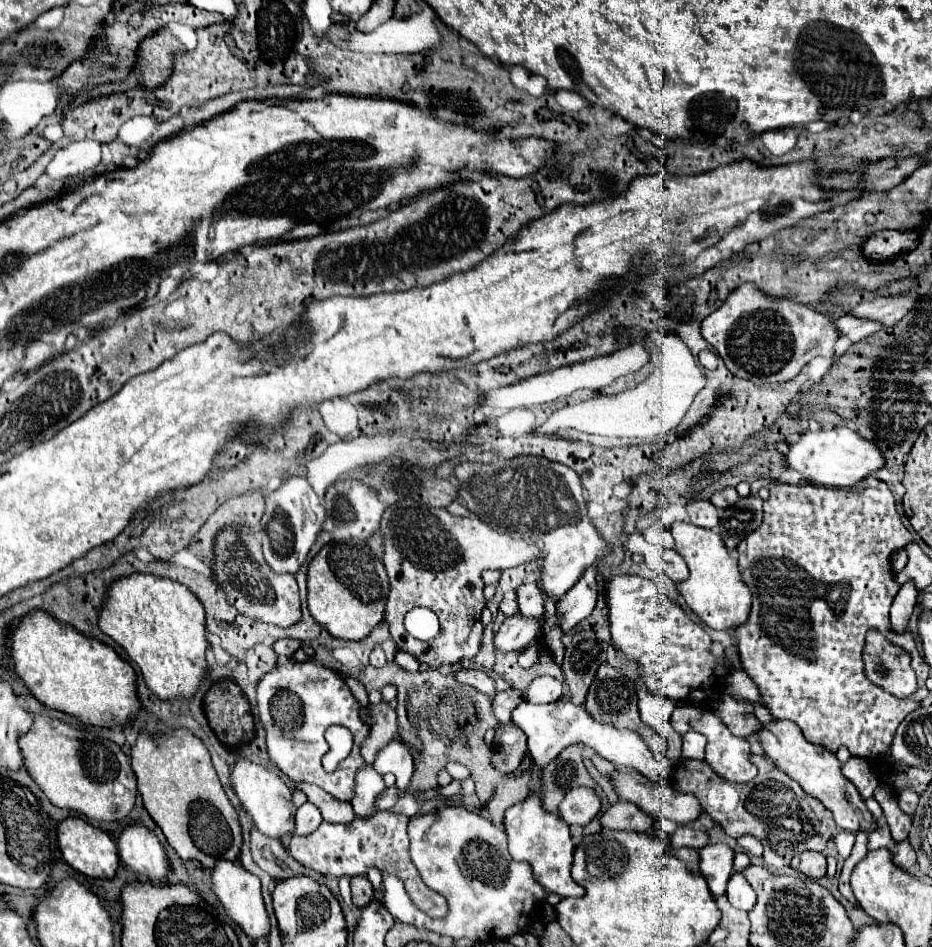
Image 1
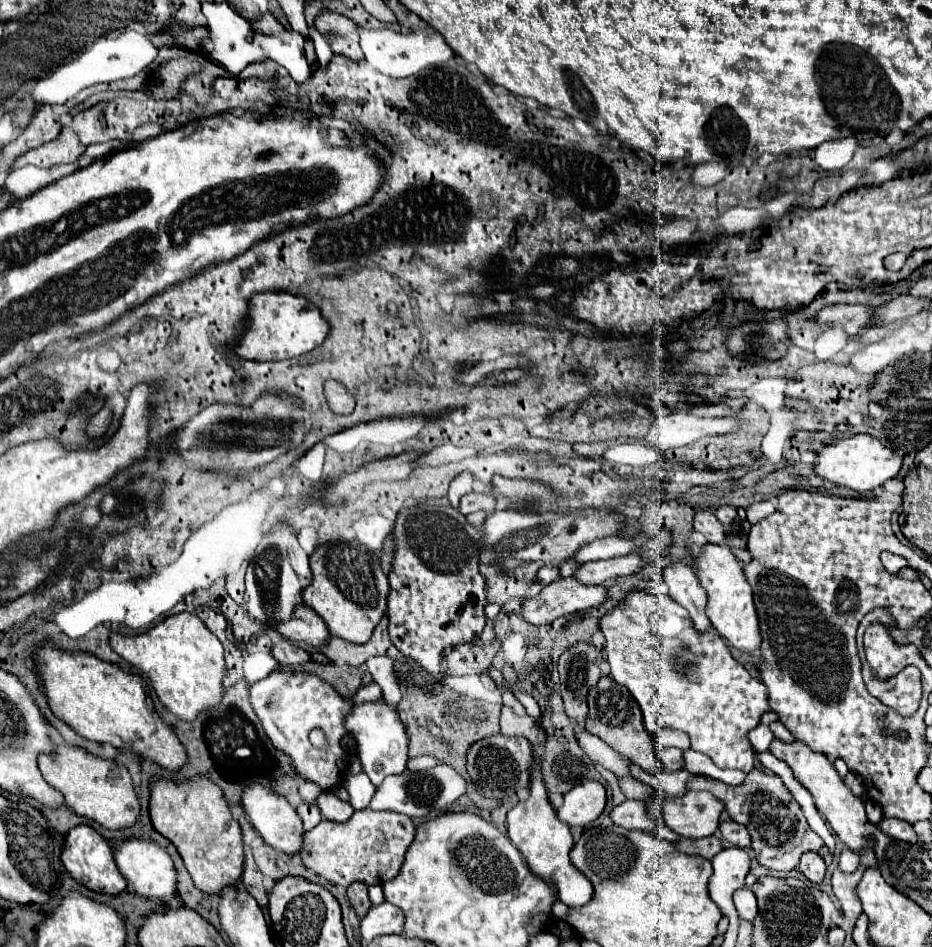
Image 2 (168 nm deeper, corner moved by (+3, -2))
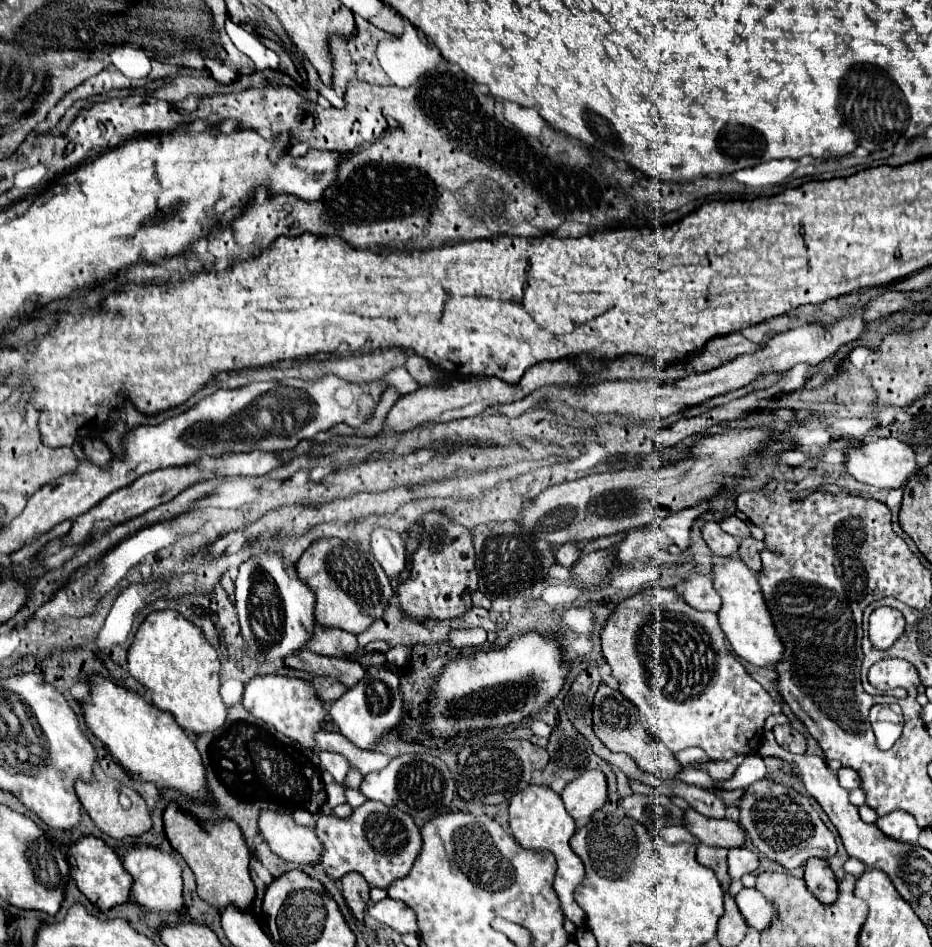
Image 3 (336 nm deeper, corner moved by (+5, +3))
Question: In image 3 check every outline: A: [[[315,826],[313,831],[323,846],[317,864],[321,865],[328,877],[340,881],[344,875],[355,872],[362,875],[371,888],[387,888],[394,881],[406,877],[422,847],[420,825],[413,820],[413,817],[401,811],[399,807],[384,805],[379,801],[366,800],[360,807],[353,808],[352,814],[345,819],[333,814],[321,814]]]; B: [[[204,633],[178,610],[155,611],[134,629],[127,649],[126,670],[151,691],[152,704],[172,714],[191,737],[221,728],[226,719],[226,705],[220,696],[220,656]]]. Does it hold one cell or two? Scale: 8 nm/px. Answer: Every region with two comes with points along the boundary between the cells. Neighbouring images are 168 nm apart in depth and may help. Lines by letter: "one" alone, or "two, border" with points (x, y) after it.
A: one
B: one

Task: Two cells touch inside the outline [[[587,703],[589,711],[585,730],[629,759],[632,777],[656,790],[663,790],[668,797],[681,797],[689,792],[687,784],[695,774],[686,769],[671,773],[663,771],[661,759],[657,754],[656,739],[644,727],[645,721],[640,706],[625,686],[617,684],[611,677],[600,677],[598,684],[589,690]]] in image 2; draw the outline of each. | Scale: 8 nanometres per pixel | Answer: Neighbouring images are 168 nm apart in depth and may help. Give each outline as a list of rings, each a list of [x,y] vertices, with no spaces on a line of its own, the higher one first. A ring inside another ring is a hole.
[[[600,677],[598,684],[589,690],[587,703],[589,711],[585,730],[619,754],[623,754],[645,772],[659,774],[663,771],[661,759],[657,754],[656,739],[644,727],[645,721],[640,706],[625,686],[617,684],[611,677]]]
[[[630,762],[629,765],[632,777],[656,790],[663,790],[668,794],[668,797],[681,797],[687,794],[689,792],[687,784],[690,783],[692,777],[695,777],[693,772],[686,771],[686,769],[671,773],[662,771],[659,774],[650,774],[637,766],[637,764]]]

